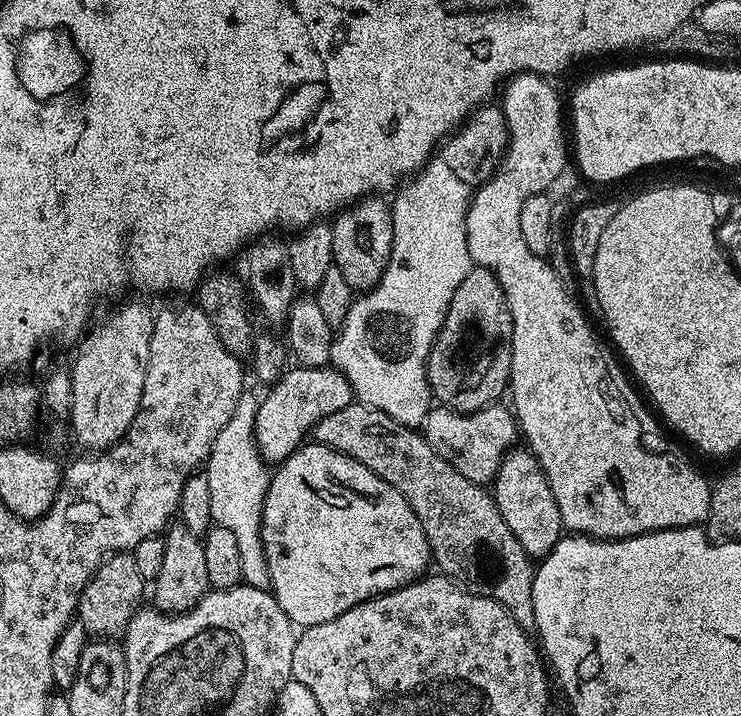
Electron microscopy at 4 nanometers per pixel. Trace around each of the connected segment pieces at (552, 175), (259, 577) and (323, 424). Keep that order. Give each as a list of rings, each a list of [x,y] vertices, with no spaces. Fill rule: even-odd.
[[[521,72],[518,76],[513,76],[503,85],[502,96],[504,92],[504,117],[508,123],[508,149],[504,151],[504,158],[500,162],[500,167],[485,184],[479,185],[473,191],[472,201],[468,204],[468,217],[466,218],[466,242],[472,255],[473,265],[480,265],[490,269],[497,276],[501,284],[501,290],[508,297],[509,310],[513,318],[512,334],[512,369],[510,379],[510,395],[512,394],[511,411],[516,417],[516,423],[519,431],[528,441],[527,447],[536,455],[536,461],[542,466],[546,478],[550,482],[550,490],[554,490],[554,502],[558,502],[558,514],[562,518],[565,529],[569,533],[590,536],[597,540],[627,540],[630,536],[644,536],[648,532],[661,532],[667,528],[691,528],[700,526],[708,519],[710,502],[712,501],[712,484],[703,476],[703,471],[696,467],[693,472],[688,472],[688,468],[676,468],[672,460],[660,460],[660,456],[648,456],[648,452],[640,452],[636,448],[636,424],[632,420],[616,420],[610,411],[610,406],[604,405],[602,396],[605,393],[603,387],[599,384],[605,383],[606,376],[602,368],[602,359],[600,360],[600,348],[596,345],[596,340],[592,337],[592,328],[588,325],[589,317],[582,311],[581,305],[572,301],[570,293],[564,289],[564,284],[560,281],[560,276],[547,264],[544,256],[534,254],[530,246],[526,246],[526,238],[522,238],[522,202],[526,202],[528,196],[533,196],[539,192],[548,192],[551,184],[556,179],[565,175],[564,159],[569,159],[570,152],[564,149],[564,136],[566,140],[566,112],[560,109],[560,96],[556,93],[556,88],[551,79],[543,76],[535,76],[532,72]]]
[[[246,390],[234,406],[234,414],[226,426],[214,438],[212,449],[206,461],[206,475],[210,482],[210,514],[213,525],[230,530],[238,542],[238,551],[242,553],[243,583],[251,588],[271,589],[272,579],[262,546],[262,510],[268,493],[269,469],[256,449],[254,422],[258,396],[252,390]]]
[[[353,402],[342,410],[334,410],[334,414],[316,423],[314,436],[326,447],[344,452],[374,470],[378,478],[390,482],[390,486],[410,502],[410,510],[414,510],[418,522],[422,522],[431,559],[443,575],[479,596],[498,602],[518,626],[535,629],[533,557],[528,556],[526,550],[518,546],[518,538],[510,534],[510,526],[506,526],[487,487],[458,474],[415,427],[394,422],[394,418],[369,404]]]

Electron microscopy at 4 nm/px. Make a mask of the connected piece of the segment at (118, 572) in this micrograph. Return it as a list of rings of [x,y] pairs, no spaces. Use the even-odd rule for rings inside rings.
[[[131,551],[109,555],[82,590],[78,622],[93,637],[123,637],[137,608],[141,607],[143,600],[140,599],[143,596],[146,596],[146,581],[142,574],[138,574],[138,565],[134,562]]]

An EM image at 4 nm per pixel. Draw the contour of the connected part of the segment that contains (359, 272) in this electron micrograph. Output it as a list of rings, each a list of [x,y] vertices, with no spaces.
[[[376,194],[365,196],[331,221],[333,265],[342,270],[342,278],[346,278],[346,282],[360,294],[376,286],[390,262],[394,242],[392,209],[389,201],[384,200],[387,199]]]

